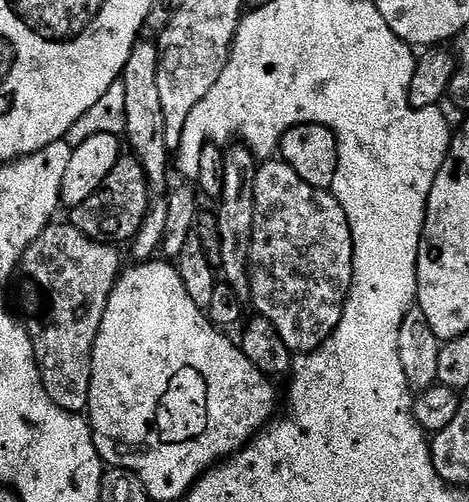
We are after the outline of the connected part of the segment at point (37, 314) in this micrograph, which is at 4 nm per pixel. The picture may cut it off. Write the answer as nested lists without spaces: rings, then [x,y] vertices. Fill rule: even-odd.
[[[71,223],[53,224],[43,238],[35,241],[26,252],[22,262],[20,285],[24,288],[24,309],[28,312],[29,321],[26,328],[32,337],[35,359],[40,367],[40,378],[54,403],[67,413],[83,414],[88,407],[90,379],[92,378],[92,351],[97,339],[97,332],[102,327],[102,315],[106,303],[112,294],[112,288],[122,272],[120,257],[111,244],[100,239],[93,239],[79,233]],[[82,263],[100,265],[100,273],[94,273],[92,267],[82,267]]]

